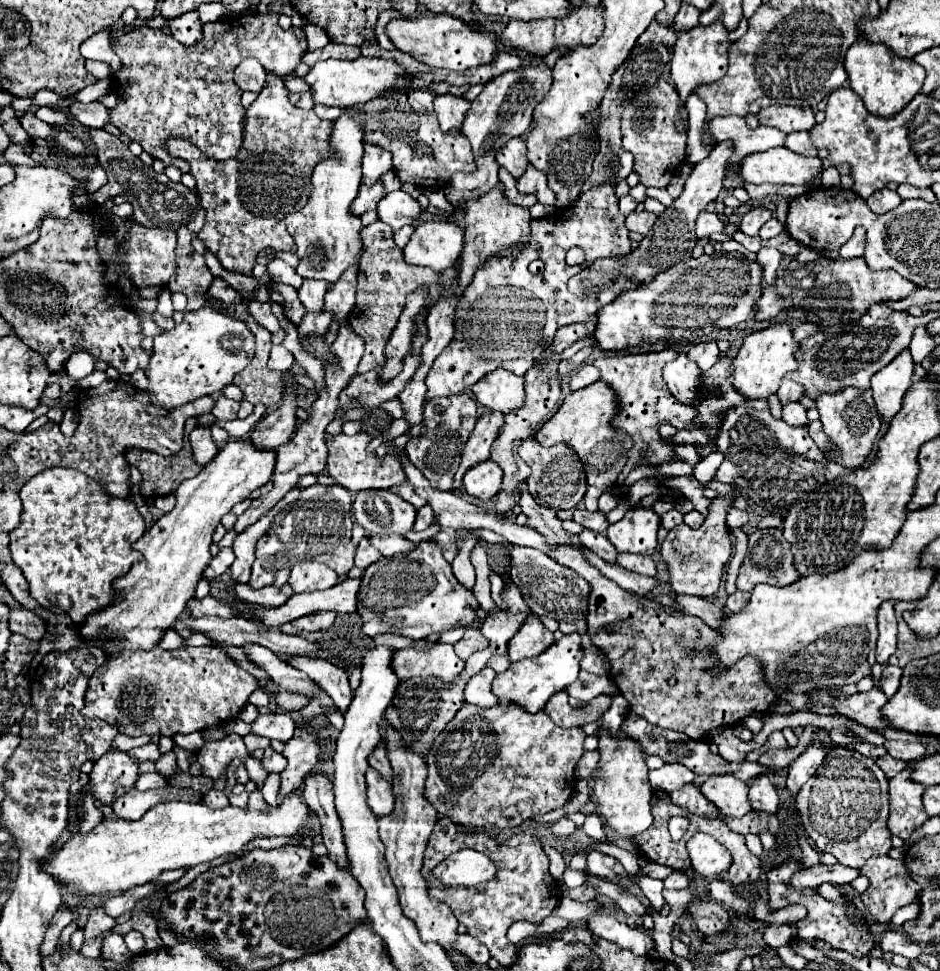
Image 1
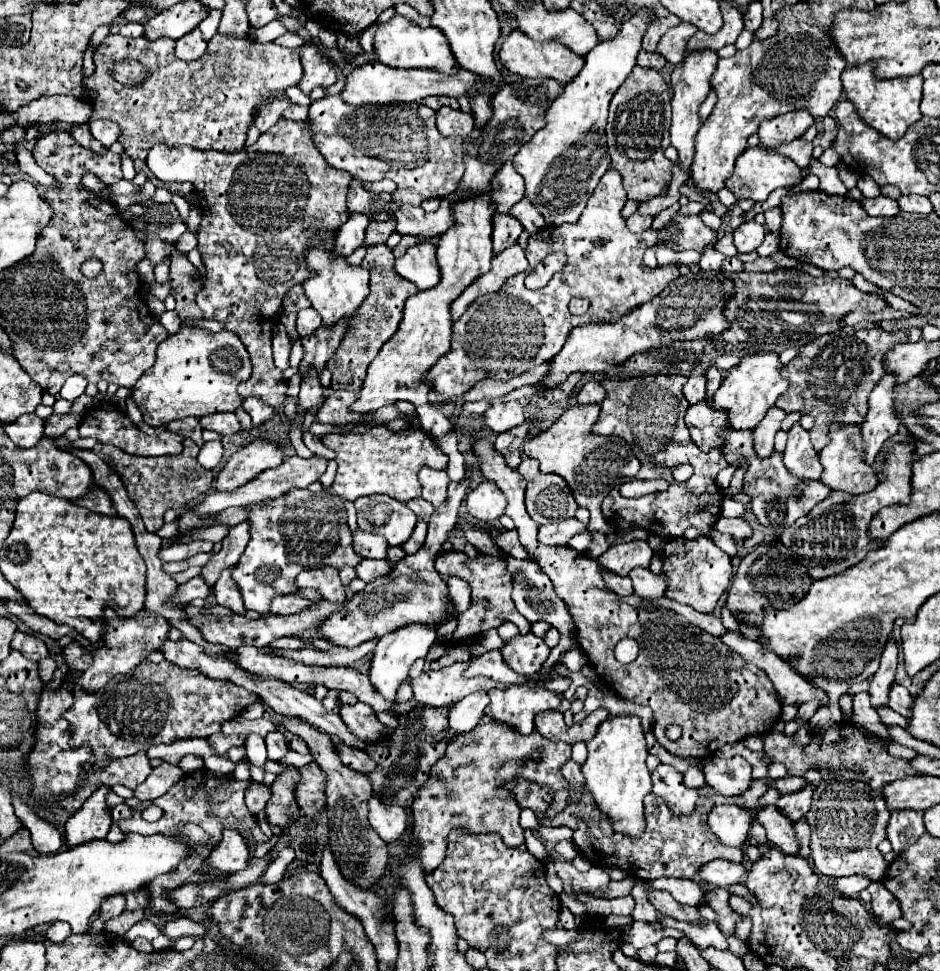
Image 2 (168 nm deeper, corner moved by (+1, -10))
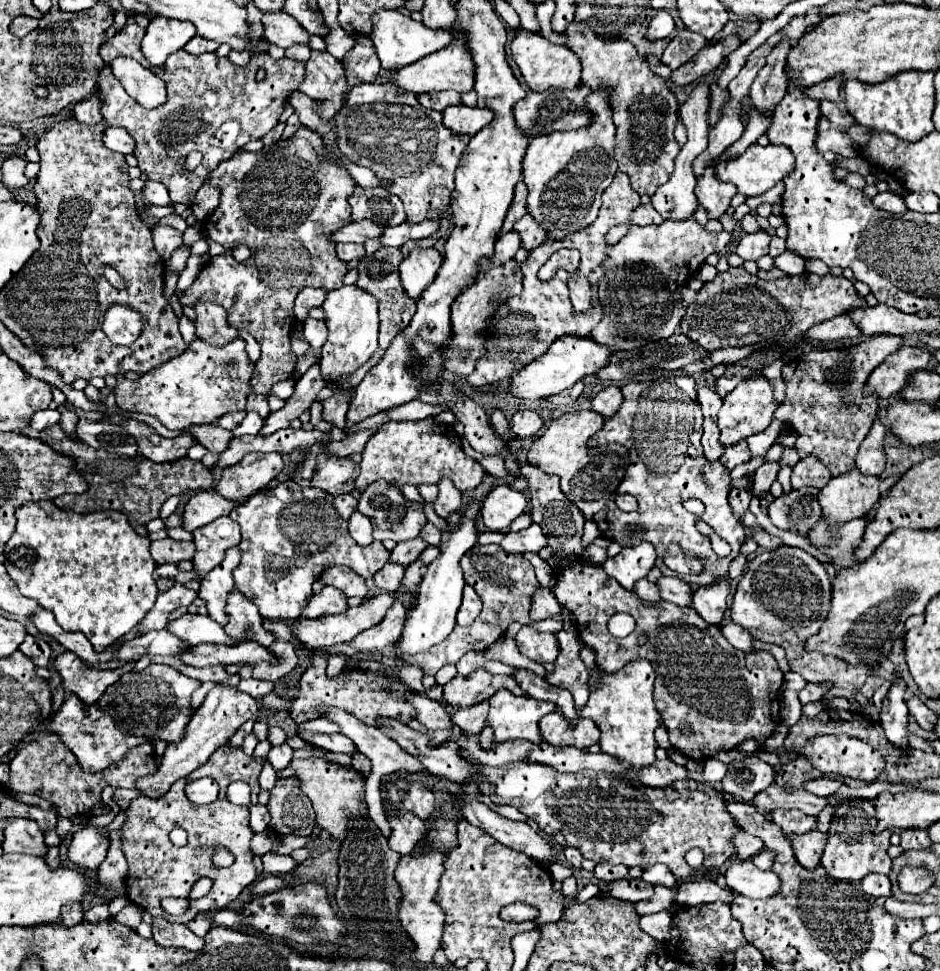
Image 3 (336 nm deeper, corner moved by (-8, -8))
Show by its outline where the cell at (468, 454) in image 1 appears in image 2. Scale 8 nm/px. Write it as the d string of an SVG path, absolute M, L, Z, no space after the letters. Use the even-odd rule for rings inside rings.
M469 477L449 483L449 495L445 503L437 507L429 519L429 531L423 547L415 555L407 555L401 561L397 561L389 571L389 575L383 575L381 579L373 579L373 583L367 583L363 591L355 593L353 599L345 603L343 617L341 613L335 613L329 619L325 619L319 625L319 631L325 639L337 643L339 647L357 647L365 641L381 639L383 635L389 635L413 623L439 627L445 623L445 619L449 619L449 615L453 615L449 587L447 581L435 569L435 559L441 553L441 545L447 541L449 533L457 523L459 505L463 497L469 493L469 489L471 489Z

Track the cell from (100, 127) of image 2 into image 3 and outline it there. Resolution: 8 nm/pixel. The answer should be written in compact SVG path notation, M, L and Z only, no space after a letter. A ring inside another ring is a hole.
M108 127L106 133L104 133L104 145L110 149L110 151L116 151L116 153L122 153L122 155L128 155L128 153L134 153L134 139L126 133L126 129L120 129L120 127Z

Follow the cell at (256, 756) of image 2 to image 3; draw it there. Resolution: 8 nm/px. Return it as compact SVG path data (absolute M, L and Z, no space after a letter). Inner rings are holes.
M266 761L264 769L262 769L262 773L260 773L260 787L262 787L264 791L270 791L274 785L276 785L276 771L274 771L272 765Z

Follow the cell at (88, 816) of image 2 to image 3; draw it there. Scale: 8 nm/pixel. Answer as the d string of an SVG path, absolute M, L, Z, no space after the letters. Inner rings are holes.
M84 827L72 835L72 843L68 847L68 859L78 869L96 871L100 863L106 859L108 841L100 833L98 827Z

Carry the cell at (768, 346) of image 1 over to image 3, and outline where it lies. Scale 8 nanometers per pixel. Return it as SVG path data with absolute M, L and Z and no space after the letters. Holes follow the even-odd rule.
M752 375L750 379L742 381L730 393L730 397L724 399L724 405L722 405L720 413L718 413L720 443L724 447L728 447L728 445L736 445L738 441L742 441L742 439L746 439L750 435L762 433L770 425L776 407L778 407L778 403L772 399L772 385L766 381L764 375Z

